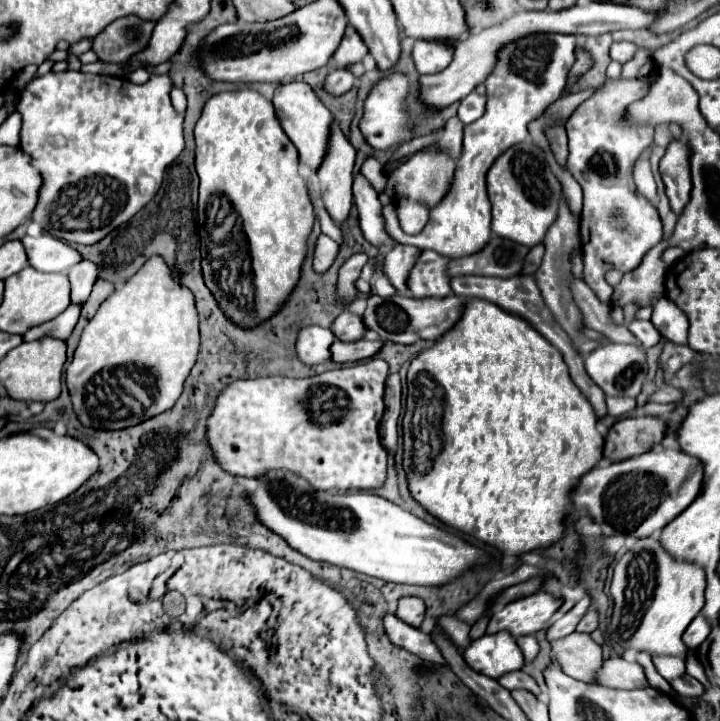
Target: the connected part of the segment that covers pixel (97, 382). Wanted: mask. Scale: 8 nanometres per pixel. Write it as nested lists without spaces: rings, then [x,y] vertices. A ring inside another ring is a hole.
[[[152,255],[122,289],[116,289],[100,305],[84,327],[74,361],[66,369],[66,385],[82,425],[94,429],[122,429],[170,409],[178,401],[184,379],[196,363],[200,349],[198,325],[192,291],[174,277],[174,269],[166,265],[160,255]],[[132,363],[136,363],[136,367],[148,367],[148,371],[154,373],[148,375],[148,387],[144,385],[150,399],[136,399],[130,389],[110,383],[118,379],[122,365]]]

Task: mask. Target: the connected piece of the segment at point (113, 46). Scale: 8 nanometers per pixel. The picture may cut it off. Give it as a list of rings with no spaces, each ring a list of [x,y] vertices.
[[[126,15],[112,21],[94,40],[92,50],[102,55],[102,61],[124,61],[144,51],[156,21],[146,21],[136,15]]]

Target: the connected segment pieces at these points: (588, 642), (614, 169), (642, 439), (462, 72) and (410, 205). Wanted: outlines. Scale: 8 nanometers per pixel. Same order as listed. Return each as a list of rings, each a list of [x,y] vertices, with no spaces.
[[[570,633],[552,641],[552,659],[560,663],[560,669],[580,681],[592,683],[592,675],[602,665],[602,649],[588,633]]]
[[[618,77],[618,79],[606,79],[604,85],[600,85],[590,99],[586,99],[574,113],[572,117],[566,121],[566,133],[568,133],[568,147],[570,147],[570,155],[568,155],[568,171],[572,173],[572,177],[580,183],[582,193],[584,193],[584,209],[580,215],[580,237],[582,237],[582,251],[584,257],[590,259],[588,265],[584,265],[584,283],[588,283],[588,287],[596,293],[596,297],[600,301],[604,301],[606,305],[610,305],[612,301],[612,287],[608,285],[608,281],[604,279],[606,275],[606,267],[610,269],[636,269],[640,265],[640,259],[644,259],[644,255],[662,241],[662,223],[658,217],[656,207],[652,207],[636,189],[634,179],[632,179],[632,169],[636,159],[640,157],[640,153],[652,145],[652,137],[654,137],[654,129],[652,127],[630,127],[626,123],[626,107],[636,99],[642,99],[642,95],[646,95],[648,91],[648,83],[642,79],[626,79],[626,77]]]
[[[624,417],[616,421],[604,445],[604,457],[610,461],[624,461],[650,451],[662,441],[664,423],[658,417]]]
[[[594,1],[588,5],[572,5],[562,11],[550,11],[550,9],[546,9],[546,11],[520,11],[518,15],[514,15],[512,19],[506,19],[500,25],[494,25],[494,27],[484,29],[476,35],[468,35],[468,37],[460,39],[456,43],[454,61],[444,71],[420,77],[422,101],[434,109],[444,109],[444,107],[452,105],[454,101],[464,99],[478,83],[486,81],[486,77],[492,73],[492,67],[496,65],[496,59],[498,59],[498,53],[502,51],[502,47],[506,47],[508,43],[512,43],[516,39],[528,37],[532,33],[572,33],[572,35],[588,37],[588,35],[612,33],[618,29],[646,29],[662,15],[664,15],[664,11],[660,15],[652,15],[652,13],[646,13],[638,7],[616,5],[616,3],[608,3],[608,1]]]
[[[400,197],[400,199],[396,199],[394,205],[396,205],[398,221],[400,221],[400,227],[402,227],[404,233],[416,235],[428,223],[430,209],[424,203],[414,201],[414,199],[408,199],[408,197]]]

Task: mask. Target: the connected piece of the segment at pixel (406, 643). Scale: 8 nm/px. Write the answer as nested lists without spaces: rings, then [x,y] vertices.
[[[396,613],[384,615],[384,629],[388,631],[388,637],[392,639],[392,643],[396,643],[398,647],[418,655],[422,661],[436,663],[436,665],[446,665],[444,657],[440,655],[438,647],[430,639],[430,635],[426,635],[422,629],[416,629],[416,627],[410,627],[410,625],[402,623],[396,617]]]

